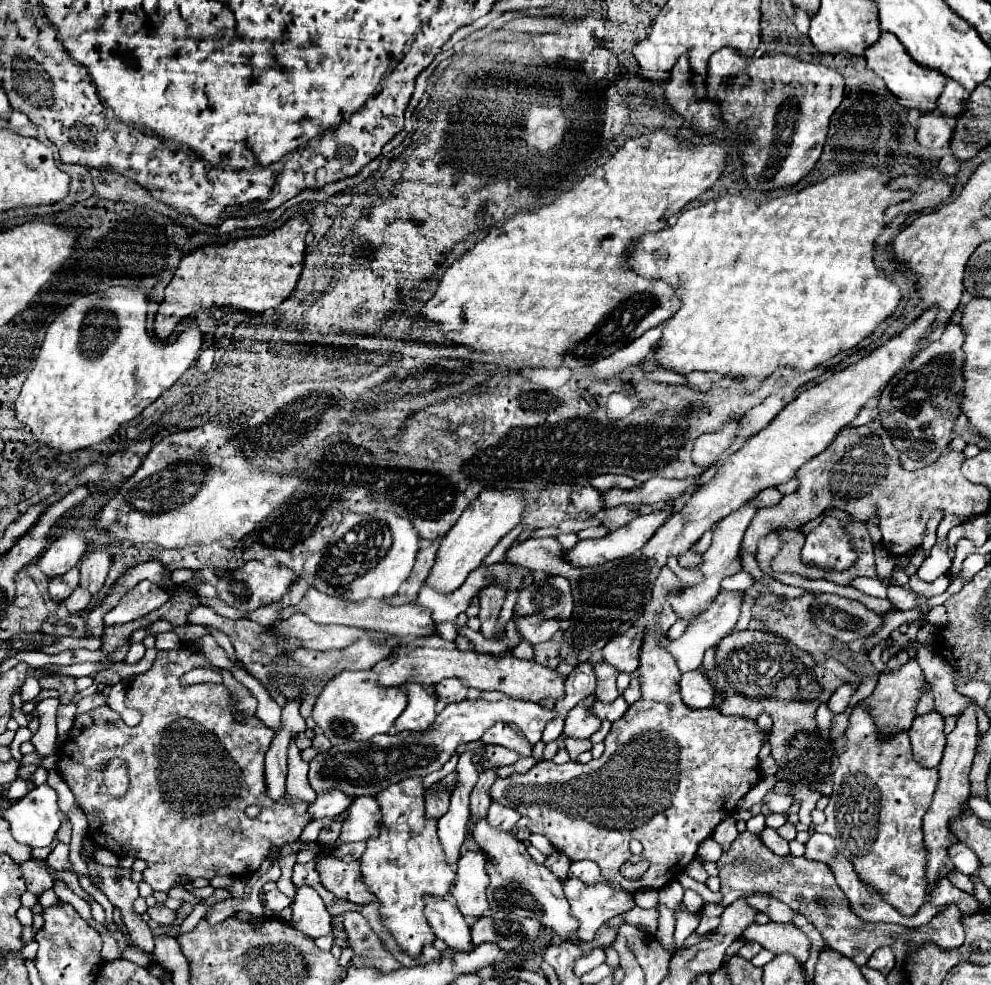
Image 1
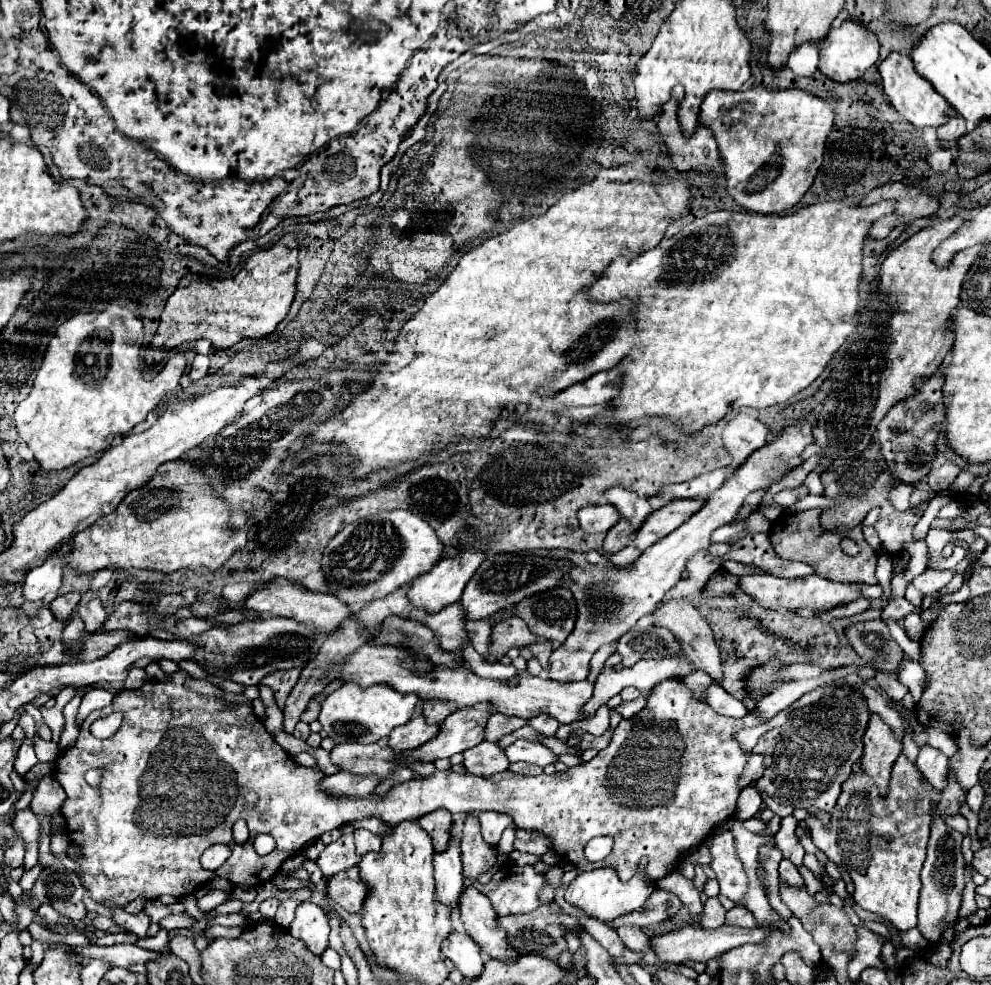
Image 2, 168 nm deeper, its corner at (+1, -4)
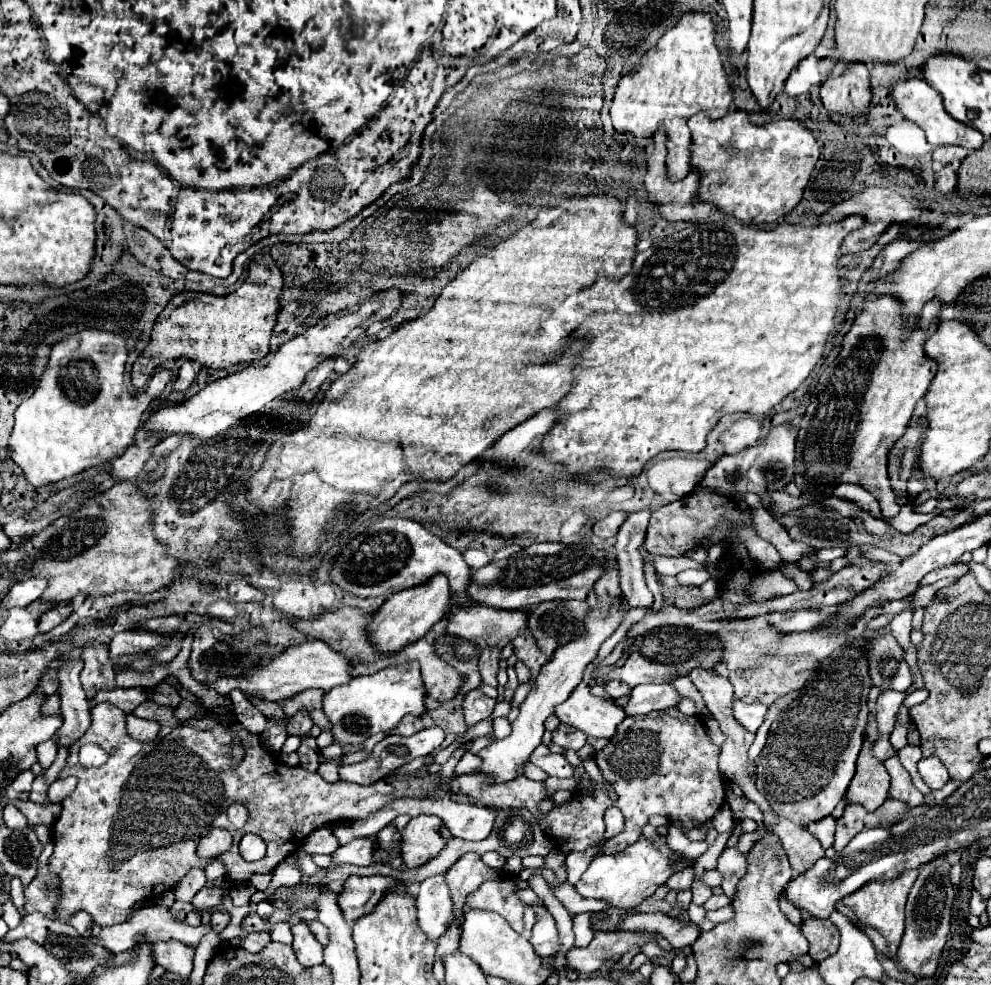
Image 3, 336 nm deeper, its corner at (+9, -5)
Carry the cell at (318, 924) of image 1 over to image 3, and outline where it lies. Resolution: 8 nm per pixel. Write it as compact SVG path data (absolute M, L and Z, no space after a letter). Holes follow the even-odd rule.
M298 922L292 926L292 934L294 934L294 954L298 958L298 962L306 968L312 968L316 964L322 964L322 944L312 936L312 932L308 930L308 926L304 922Z

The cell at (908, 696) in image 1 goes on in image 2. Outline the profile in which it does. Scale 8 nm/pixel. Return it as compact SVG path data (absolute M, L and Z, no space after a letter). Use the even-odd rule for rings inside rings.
M870 715L870 723L864 731L864 757L862 769L876 781L880 795L886 795L890 769L896 757L902 753L902 741L896 739L894 731L880 719L880 715Z

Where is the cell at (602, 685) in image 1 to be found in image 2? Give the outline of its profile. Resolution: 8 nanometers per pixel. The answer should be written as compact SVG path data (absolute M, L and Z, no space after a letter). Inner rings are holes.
M602 705L602 707L598 709L598 713L596 713L590 721L586 721L586 723L582 723L582 725L578 725L578 727L598 737L598 735L602 735L602 733L608 729L608 725L610 725L610 707L608 707L608 705Z

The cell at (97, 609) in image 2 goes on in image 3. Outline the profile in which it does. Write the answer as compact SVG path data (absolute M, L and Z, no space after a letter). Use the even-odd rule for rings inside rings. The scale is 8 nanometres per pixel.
M98 642L88 644L82 650L84 668L80 672L80 682L82 682L82 688L86 692L88 702L92 702L98 692L112 690L116 686L114 664L108 658L110 658L108 648L104 644L98 644Z

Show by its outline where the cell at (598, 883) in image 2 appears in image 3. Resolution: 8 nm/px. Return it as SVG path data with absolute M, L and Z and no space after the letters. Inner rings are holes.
M640 836L624 852L596 856L592 860L592 864L588 866L588 870L582 874L582 878L578 880L576 890L578 890L578 894L582 894L586 898L610 900L612 906L622 908L622 910L630 910L630 908L636 908L644 898L652 896L652 892L674 874L672 866L682 860L686 860L684 854L668 848L668 842L664 836L660 836L656 840Z

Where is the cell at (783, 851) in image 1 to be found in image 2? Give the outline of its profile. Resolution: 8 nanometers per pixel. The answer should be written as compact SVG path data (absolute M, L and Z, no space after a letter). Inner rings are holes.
M782 859L780 861L780 877L786 881L786 883L790 883L790 885L804 885L804 879L800 877L800 873L798 873L798 869L796 869L796 865L790 861L790 859Z

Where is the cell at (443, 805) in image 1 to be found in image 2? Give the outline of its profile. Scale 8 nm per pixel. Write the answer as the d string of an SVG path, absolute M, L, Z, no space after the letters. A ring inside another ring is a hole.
M434 811L434 815L424 815L422 819L418 819L418 823L432 837L434 851L444 851L450 839L452 815L448 811Z

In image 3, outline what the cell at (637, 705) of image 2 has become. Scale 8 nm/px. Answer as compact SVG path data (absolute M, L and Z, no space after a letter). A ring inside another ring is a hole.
M640 684L632 688L632 696L624 710L628 716L650 714L654 710L660 712L666 708L676 708L680 700L682 696L670 684Z

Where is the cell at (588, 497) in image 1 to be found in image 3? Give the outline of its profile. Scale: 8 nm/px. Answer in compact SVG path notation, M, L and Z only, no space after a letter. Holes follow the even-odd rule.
M610 512L606 518L598 520L592 528L592 532L598 536L598 538L610 538L610 536L616 536L616 532L620 530L620 526L624 524L628 512Z

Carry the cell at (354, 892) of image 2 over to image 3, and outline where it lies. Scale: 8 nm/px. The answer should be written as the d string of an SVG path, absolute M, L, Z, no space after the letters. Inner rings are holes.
M350 876L346 880L346 888L342 894L338 894L338 904L344 912L344 918L350 920L350 924L366 914L370 914L376 904L398 884L394 876Z

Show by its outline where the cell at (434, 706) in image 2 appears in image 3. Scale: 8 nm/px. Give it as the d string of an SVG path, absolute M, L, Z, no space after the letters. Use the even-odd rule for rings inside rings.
M404 716L398 724L398 728L392 728L388 734L402 734L402 736L410 736L410 734L416 734L424 728L422 724L422 718L416 718L416 716Z

